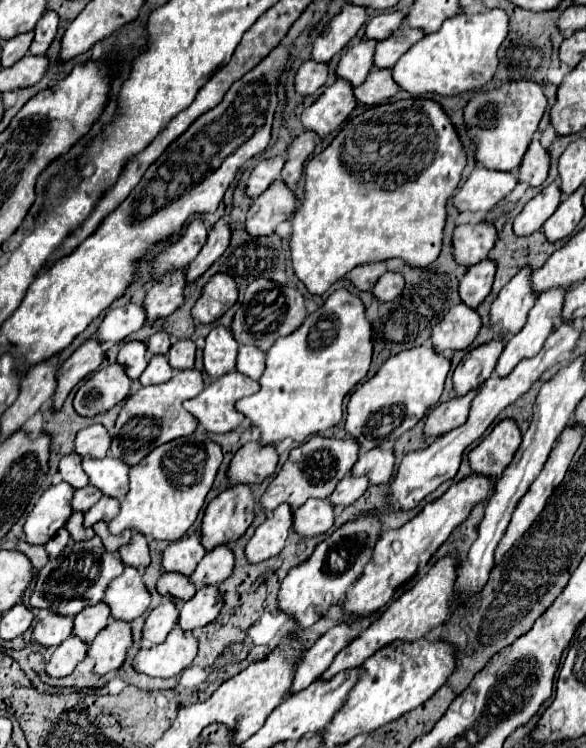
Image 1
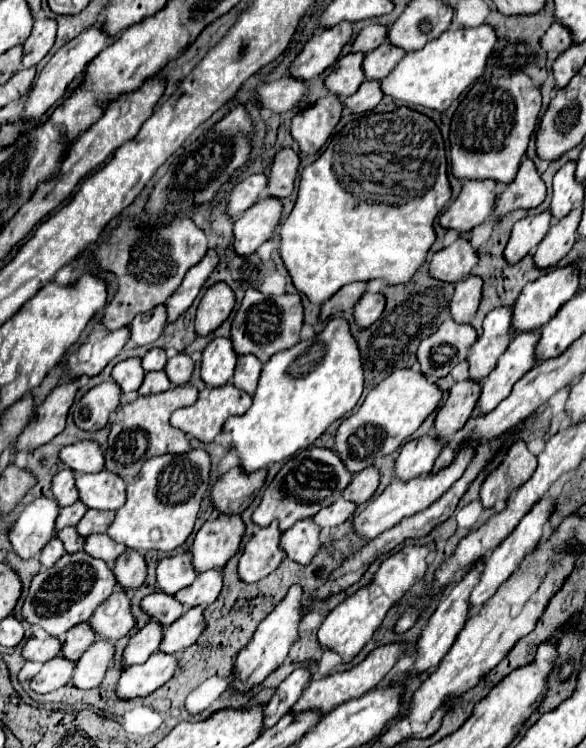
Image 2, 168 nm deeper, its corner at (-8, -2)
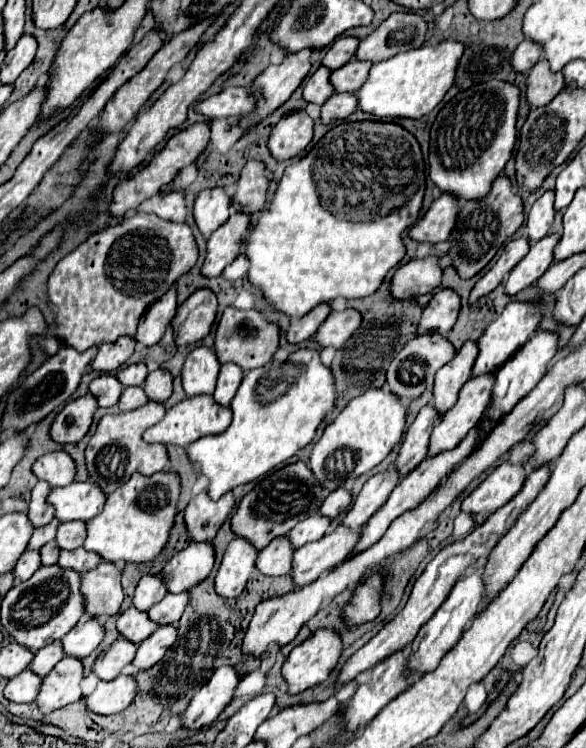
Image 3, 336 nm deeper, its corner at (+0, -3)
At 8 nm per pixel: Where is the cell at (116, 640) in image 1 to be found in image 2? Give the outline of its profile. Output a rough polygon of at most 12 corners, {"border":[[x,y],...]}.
{"border":[[95,640],[75,662],[71,686],[97,688],[113,660],[113,646]]}

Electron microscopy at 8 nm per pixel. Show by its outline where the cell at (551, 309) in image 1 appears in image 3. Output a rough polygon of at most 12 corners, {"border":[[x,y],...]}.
{"border":[[497,373],[471,377],[433,429],[429,455],[453,449],[491,405]]}

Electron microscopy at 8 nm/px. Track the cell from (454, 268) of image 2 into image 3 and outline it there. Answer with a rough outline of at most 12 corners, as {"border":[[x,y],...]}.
{"border":[[439,257],[413,259],[391,279],[397,299],[425,295],[439,287]]}

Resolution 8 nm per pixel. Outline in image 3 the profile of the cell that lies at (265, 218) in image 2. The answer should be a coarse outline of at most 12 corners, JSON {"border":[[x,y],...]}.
{"border":[[247,213],[231,215],[207,241],[203,275],[217,277],[241,253]]}

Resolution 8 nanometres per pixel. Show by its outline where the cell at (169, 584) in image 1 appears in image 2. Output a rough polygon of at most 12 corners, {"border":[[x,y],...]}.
{"border":[[163,592],[141,600],[141,610],[161,626],[173,624],[187,608]]}

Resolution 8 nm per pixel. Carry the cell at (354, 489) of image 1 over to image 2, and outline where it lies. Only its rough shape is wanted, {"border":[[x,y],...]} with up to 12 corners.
{"border":[[337,500],[313,516],[319,528],[333,528],[355,514],[357,506]]}

